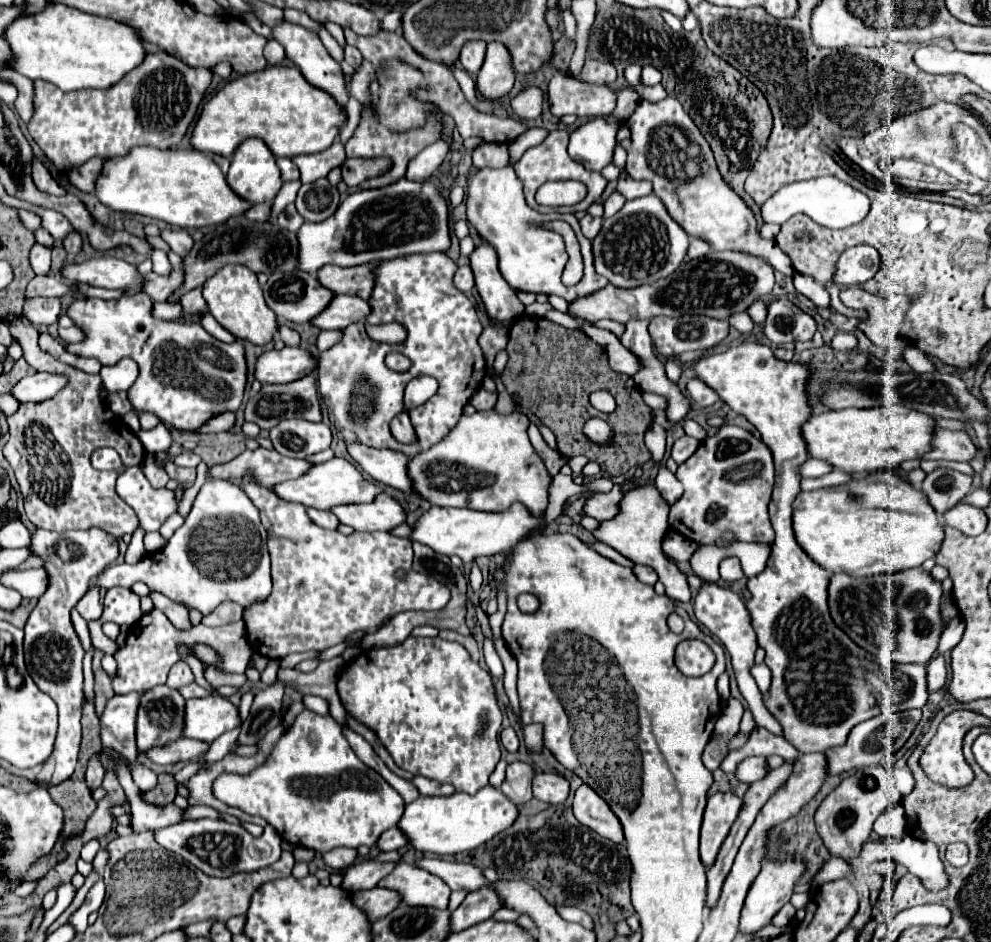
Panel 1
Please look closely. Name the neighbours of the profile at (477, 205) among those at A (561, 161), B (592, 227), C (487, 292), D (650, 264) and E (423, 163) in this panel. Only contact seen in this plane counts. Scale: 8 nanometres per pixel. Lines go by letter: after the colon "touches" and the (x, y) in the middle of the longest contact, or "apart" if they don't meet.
A: touches (524, 197)
B: touches (584, 235)
C: touches (498, 267)
D: touches (594, 265)
E: apart

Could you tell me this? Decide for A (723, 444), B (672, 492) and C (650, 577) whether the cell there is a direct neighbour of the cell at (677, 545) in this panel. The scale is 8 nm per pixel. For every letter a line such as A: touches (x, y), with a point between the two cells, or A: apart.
A: touches (693, 541)
B: apart
C: apart

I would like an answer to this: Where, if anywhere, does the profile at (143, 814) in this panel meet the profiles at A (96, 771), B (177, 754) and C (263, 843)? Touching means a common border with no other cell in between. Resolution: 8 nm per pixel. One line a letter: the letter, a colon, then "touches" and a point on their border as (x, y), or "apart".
A: touches (100, 763)
B: apart
C: touches (168, 825)

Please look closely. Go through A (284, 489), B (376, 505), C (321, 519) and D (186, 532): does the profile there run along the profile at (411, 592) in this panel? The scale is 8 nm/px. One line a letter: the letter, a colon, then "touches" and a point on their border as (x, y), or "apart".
A: touches (286, 499)
B: touches (372, 531)
C: touches (317, 524)
D: touches (266, 537)

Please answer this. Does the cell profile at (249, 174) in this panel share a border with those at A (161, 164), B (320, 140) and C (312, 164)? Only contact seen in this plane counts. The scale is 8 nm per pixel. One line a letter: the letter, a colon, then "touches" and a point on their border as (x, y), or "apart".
A: touches (235, 192)
B: touches (255, 138)
C: apart

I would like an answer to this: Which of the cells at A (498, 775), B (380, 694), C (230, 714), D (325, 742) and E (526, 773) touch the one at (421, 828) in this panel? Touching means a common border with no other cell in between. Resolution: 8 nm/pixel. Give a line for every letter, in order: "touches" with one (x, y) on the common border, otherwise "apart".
A: touches (494, 787)
B: touches (470, 793)
C: apart
D: touches (401, 814)
E: touches (509, 798)

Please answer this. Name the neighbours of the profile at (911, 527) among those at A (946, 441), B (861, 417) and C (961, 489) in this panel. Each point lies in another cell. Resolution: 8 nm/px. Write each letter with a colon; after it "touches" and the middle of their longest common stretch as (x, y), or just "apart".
A: apart
B: touches (879, 470)
C: touches (930, 503)

